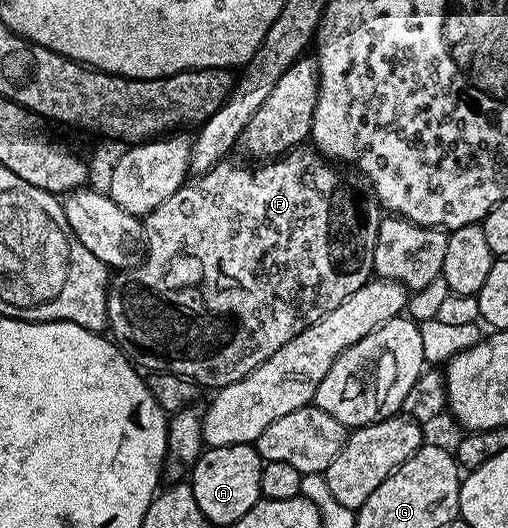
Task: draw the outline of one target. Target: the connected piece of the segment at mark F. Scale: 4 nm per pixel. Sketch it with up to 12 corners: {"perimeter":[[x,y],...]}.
{"perimeter":[[313,146],[145,216],[106,321],[227,387],[370,282],[370,180]]}

